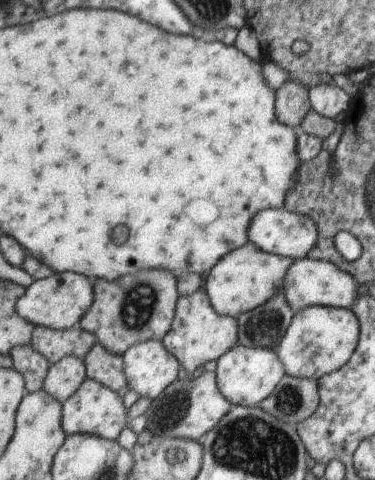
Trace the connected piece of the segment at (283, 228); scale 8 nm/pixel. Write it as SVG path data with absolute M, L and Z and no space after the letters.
M281 207L279 209L261 210L252 217L247 231L248 241L254 243L265 253L275 254L292 260L305 258L309 251L316 245L319 232L312 218L289 213L289 210Z

